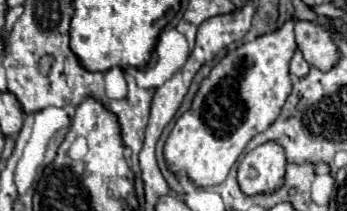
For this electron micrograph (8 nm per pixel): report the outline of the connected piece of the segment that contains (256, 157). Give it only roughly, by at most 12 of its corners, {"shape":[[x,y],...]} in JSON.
{"shape":[[270,140],[238,164],[244,194],[282,184],[286,152]]}

